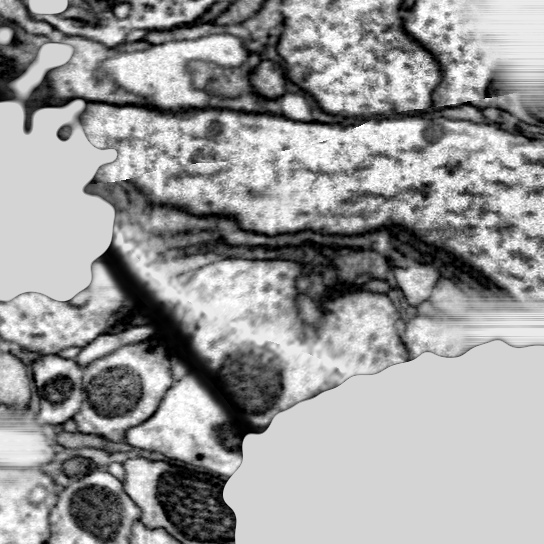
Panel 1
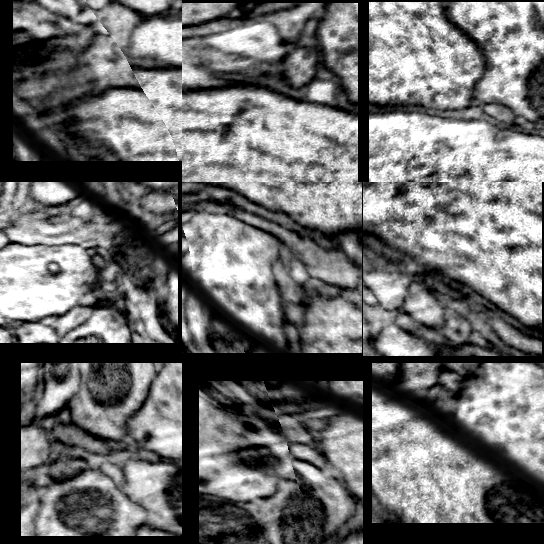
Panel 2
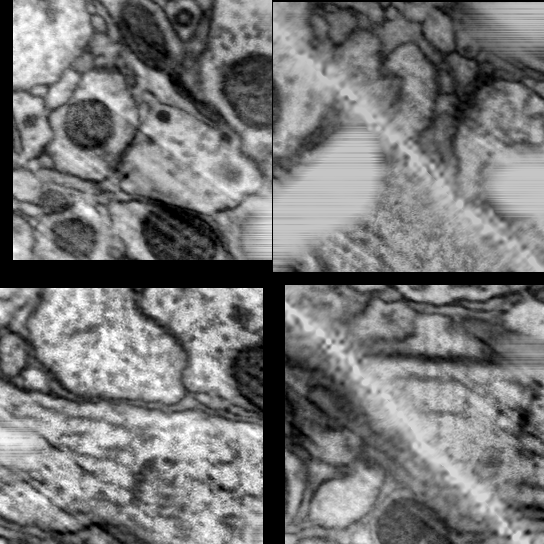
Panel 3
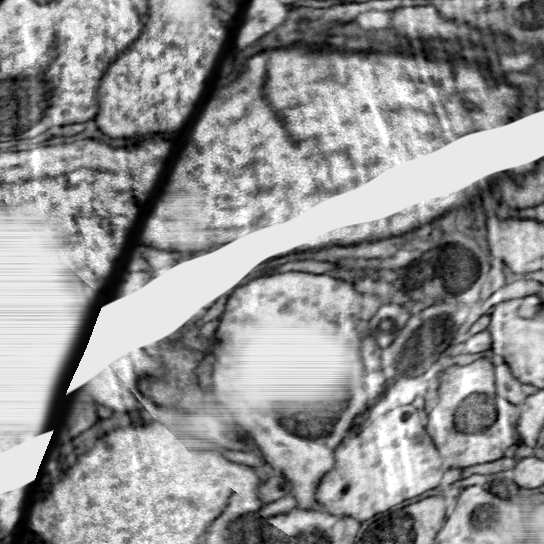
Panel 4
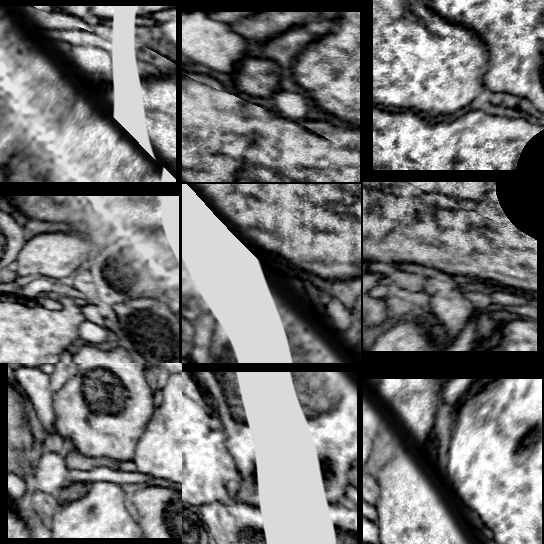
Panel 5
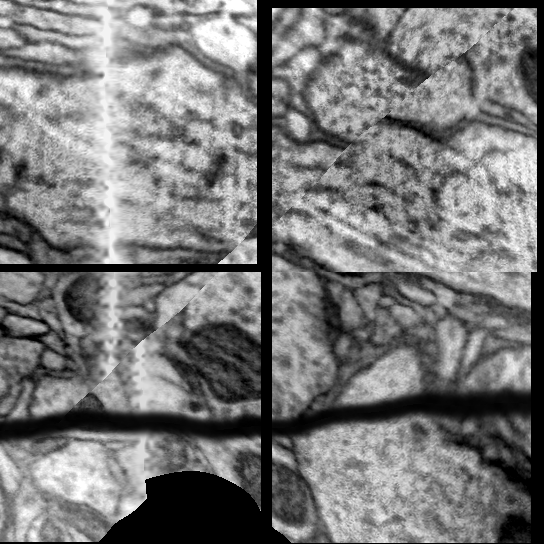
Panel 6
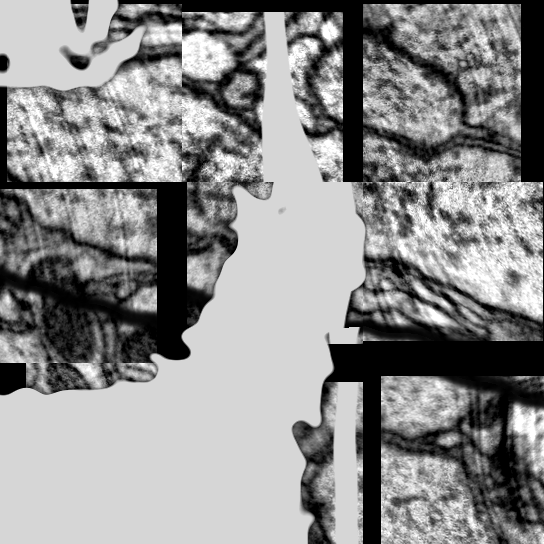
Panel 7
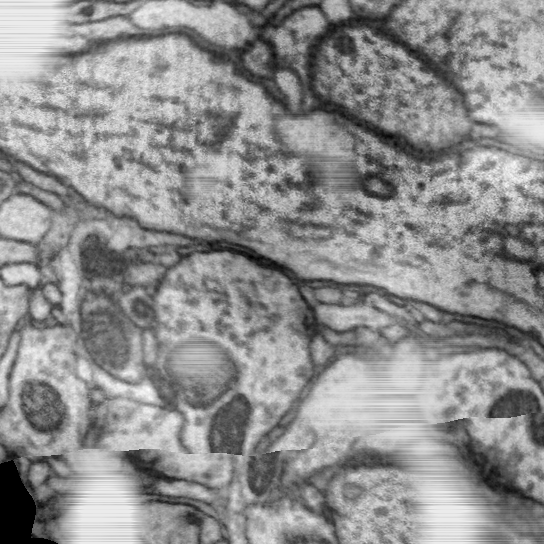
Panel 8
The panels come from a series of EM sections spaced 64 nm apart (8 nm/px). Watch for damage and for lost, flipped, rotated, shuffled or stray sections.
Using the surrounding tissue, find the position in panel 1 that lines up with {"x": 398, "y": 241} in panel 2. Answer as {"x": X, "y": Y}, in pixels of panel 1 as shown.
{"x": 427, "y": 242}

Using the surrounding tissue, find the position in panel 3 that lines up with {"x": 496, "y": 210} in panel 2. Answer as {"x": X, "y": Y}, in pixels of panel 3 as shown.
{"x": 240, "y": 501}

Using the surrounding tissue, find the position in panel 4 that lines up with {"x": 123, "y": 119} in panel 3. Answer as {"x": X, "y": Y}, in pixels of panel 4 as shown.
{"x": 441, "y": 415}

